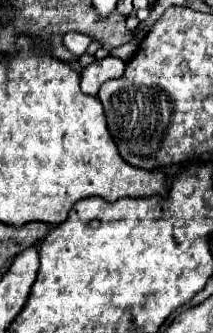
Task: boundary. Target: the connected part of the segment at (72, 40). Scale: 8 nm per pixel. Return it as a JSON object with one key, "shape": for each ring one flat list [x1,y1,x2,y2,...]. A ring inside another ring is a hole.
{"shape":[[70,31,70,33,66,33,66,47,76,55,76,57,80,57,82,53,86,53,86,49,88,49,88,45,92,43,92,37,90,35,86,35,86,33,80,33,80,31]]}

